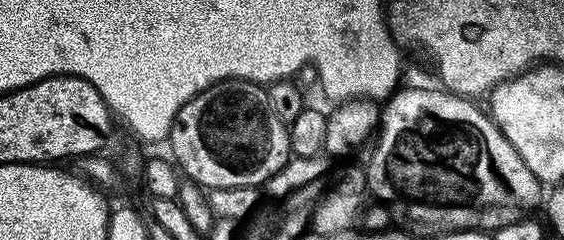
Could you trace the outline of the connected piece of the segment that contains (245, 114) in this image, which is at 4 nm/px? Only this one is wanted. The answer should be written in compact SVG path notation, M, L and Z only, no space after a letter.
M226 78L214 82L199 94L194 94L171 121L170 142L170 157L174 165L180 171L183 169L191 182L208 191L238 186L262 187L265 180L292 157L288 127L273 112L273 108L269 108L266 89L260 83L240 78Z

